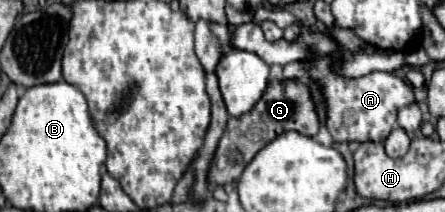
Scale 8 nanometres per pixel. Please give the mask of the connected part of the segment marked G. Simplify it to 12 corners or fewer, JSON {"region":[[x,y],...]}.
{"region":[[272,80],[228,120],[208,180],[240,178],[282,132],[316,136],[310,88]]}

